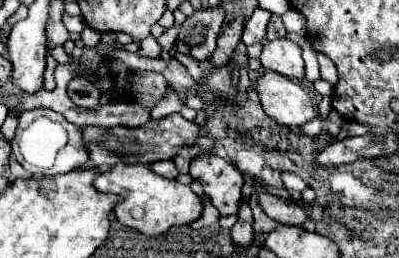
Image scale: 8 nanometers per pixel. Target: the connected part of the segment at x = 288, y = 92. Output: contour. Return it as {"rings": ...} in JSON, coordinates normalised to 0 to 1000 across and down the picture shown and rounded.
{"rings":[[[657,279],[632,310],[637,349],[647,349],[657,419],[712,488],[752,488],[792,450],[782,380],[742,318],[722,310],[697,279]]]}

